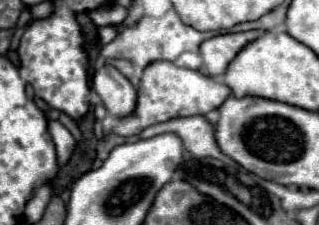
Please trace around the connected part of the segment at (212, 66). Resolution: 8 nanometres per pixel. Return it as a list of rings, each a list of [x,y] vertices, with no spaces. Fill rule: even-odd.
[[[247,31],[247,33],[227,33],[227,35],[215,35],[201,43],[199,53],[203,57],[201,71],[209,77],[219,77],[225,73],[231,59],[243,49],[249,41],[259,37],[259,31]]]

